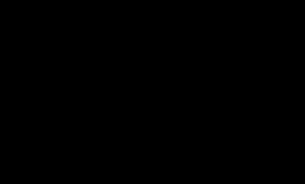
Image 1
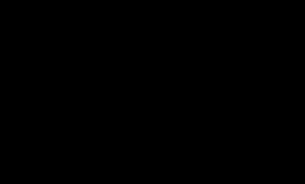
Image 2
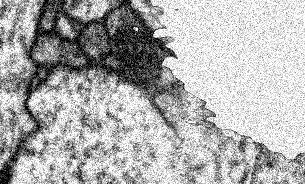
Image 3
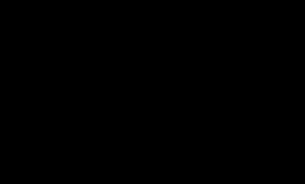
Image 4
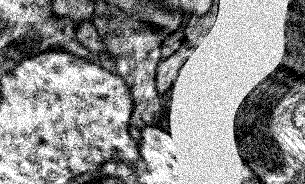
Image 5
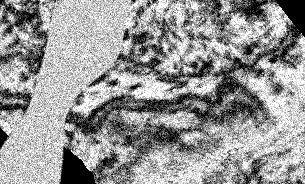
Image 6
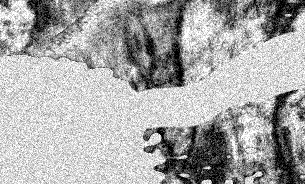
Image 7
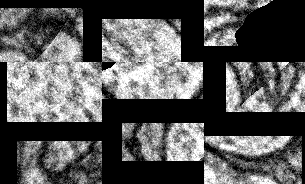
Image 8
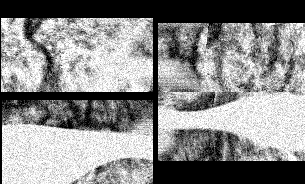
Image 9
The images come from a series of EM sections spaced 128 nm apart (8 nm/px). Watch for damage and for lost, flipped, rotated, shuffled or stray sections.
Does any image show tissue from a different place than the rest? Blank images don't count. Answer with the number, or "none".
6

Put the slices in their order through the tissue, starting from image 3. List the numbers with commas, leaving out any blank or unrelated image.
3, 9, 8, 7, 5

